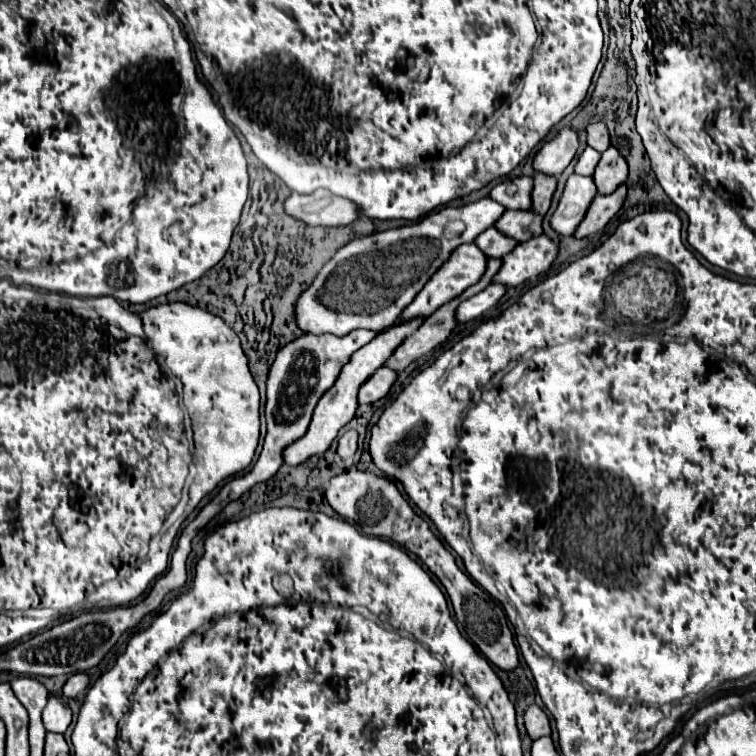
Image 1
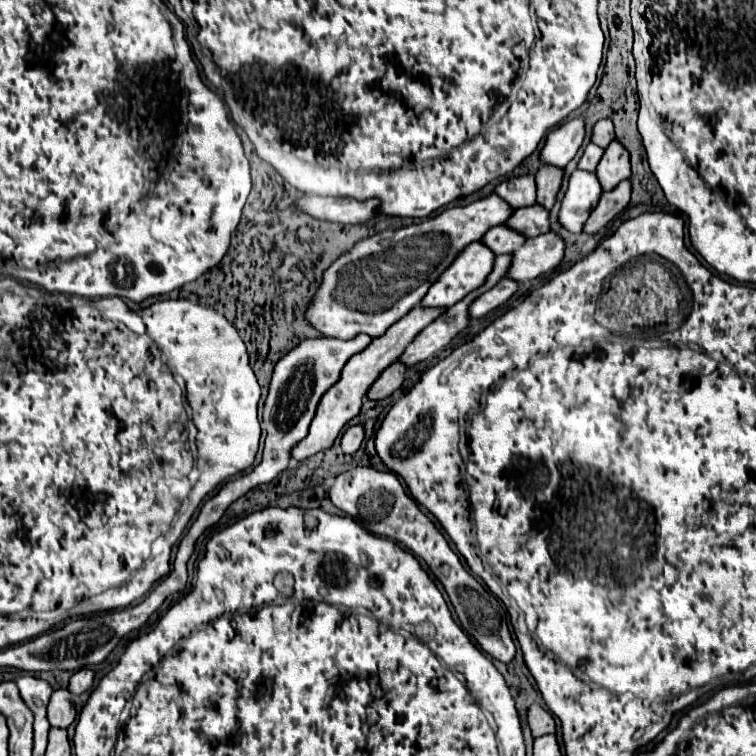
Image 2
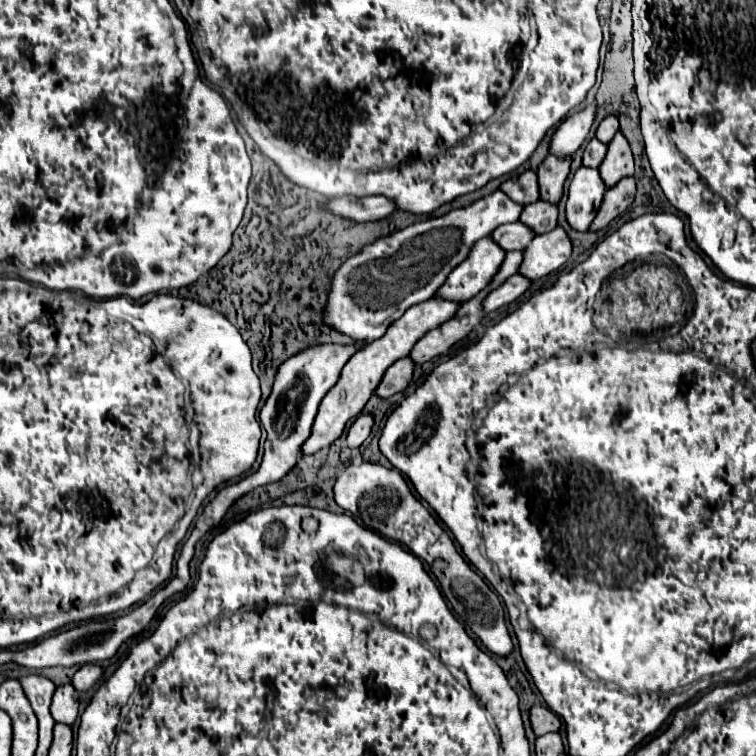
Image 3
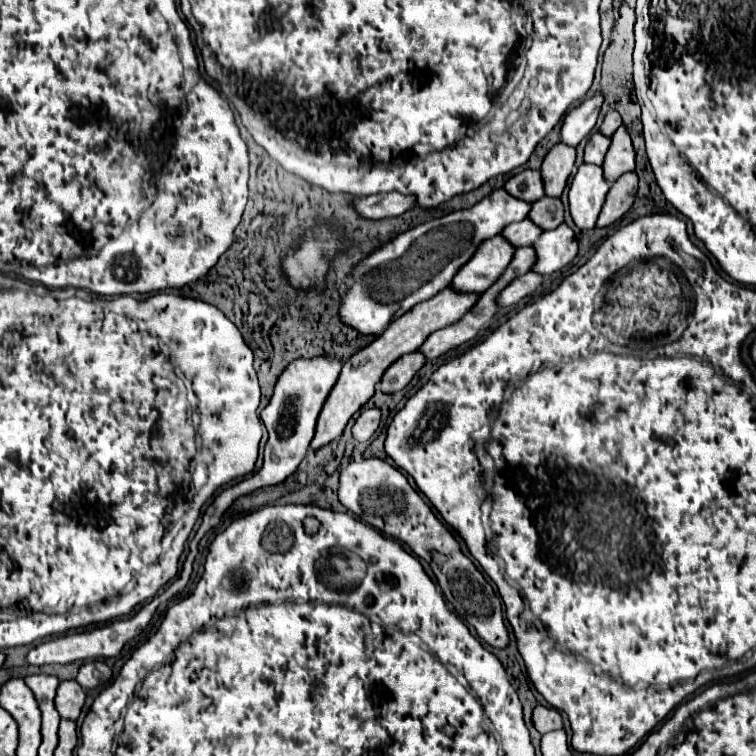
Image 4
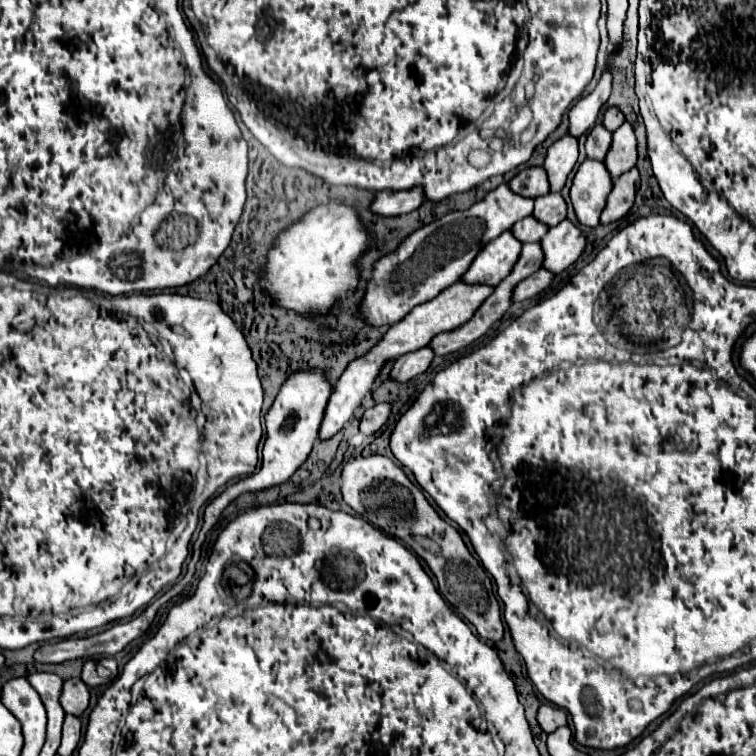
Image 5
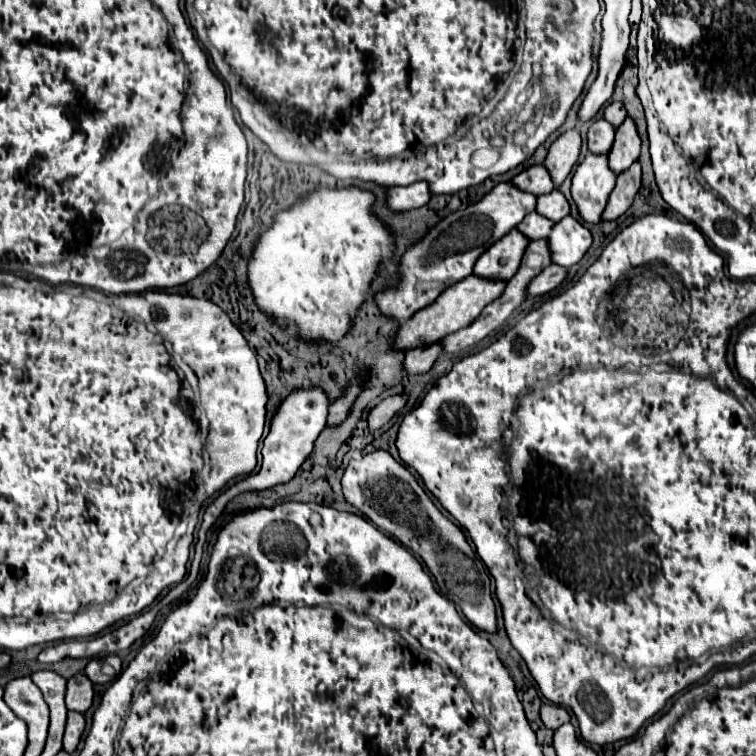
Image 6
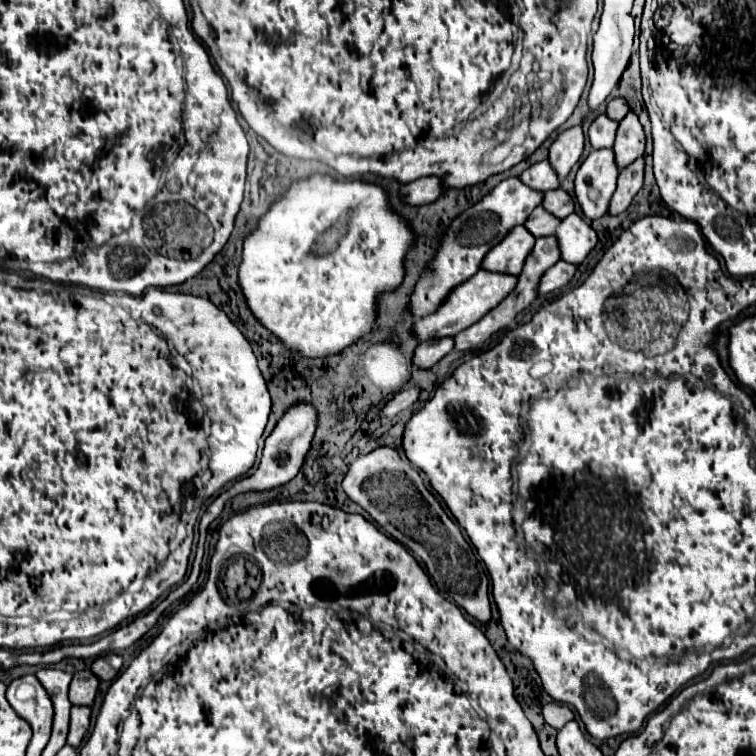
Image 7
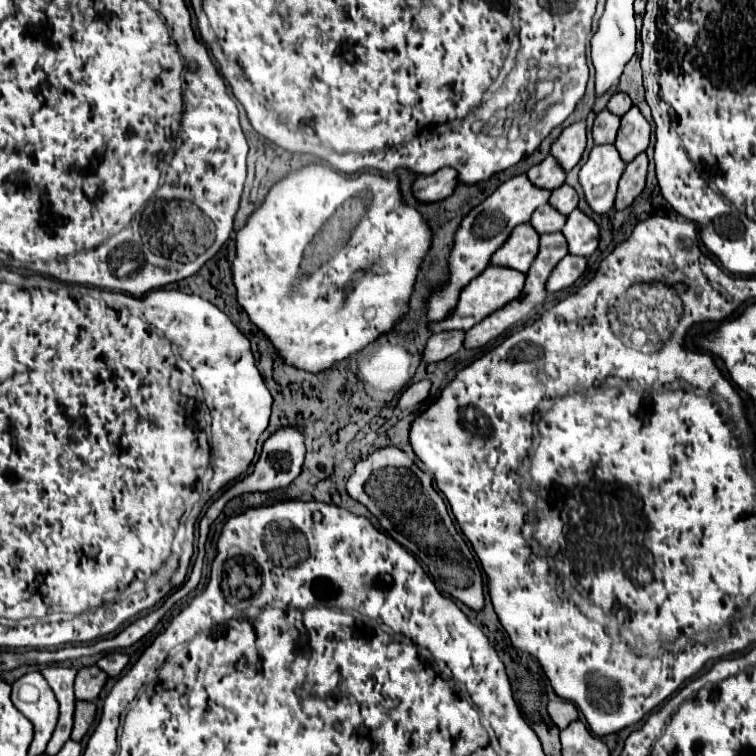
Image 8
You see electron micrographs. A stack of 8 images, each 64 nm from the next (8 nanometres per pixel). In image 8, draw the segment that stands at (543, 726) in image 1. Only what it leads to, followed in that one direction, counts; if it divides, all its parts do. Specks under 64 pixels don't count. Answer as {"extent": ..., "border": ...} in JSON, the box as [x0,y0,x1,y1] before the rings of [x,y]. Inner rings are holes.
{"extent":[548,700,578,730],"border":[[[554,700],[548,704],[548,714],[554,720],[554,724],[562,730],[566,728],[570,722],[578,720],[578,708],[568,702],[568,700]]]}

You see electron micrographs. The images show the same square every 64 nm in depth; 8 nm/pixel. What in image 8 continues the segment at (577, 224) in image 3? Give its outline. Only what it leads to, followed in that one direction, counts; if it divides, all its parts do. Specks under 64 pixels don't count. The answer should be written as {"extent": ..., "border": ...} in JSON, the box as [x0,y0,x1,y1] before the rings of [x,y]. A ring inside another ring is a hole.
{"extent":[580,144,626,214],"border":[[[614,144],[594,146],[586,164],[580,168],[580,184],[590,208],[598,214],[606,214],[614,208],[618,182],[626,170],[626,162],[620,158]]]}

